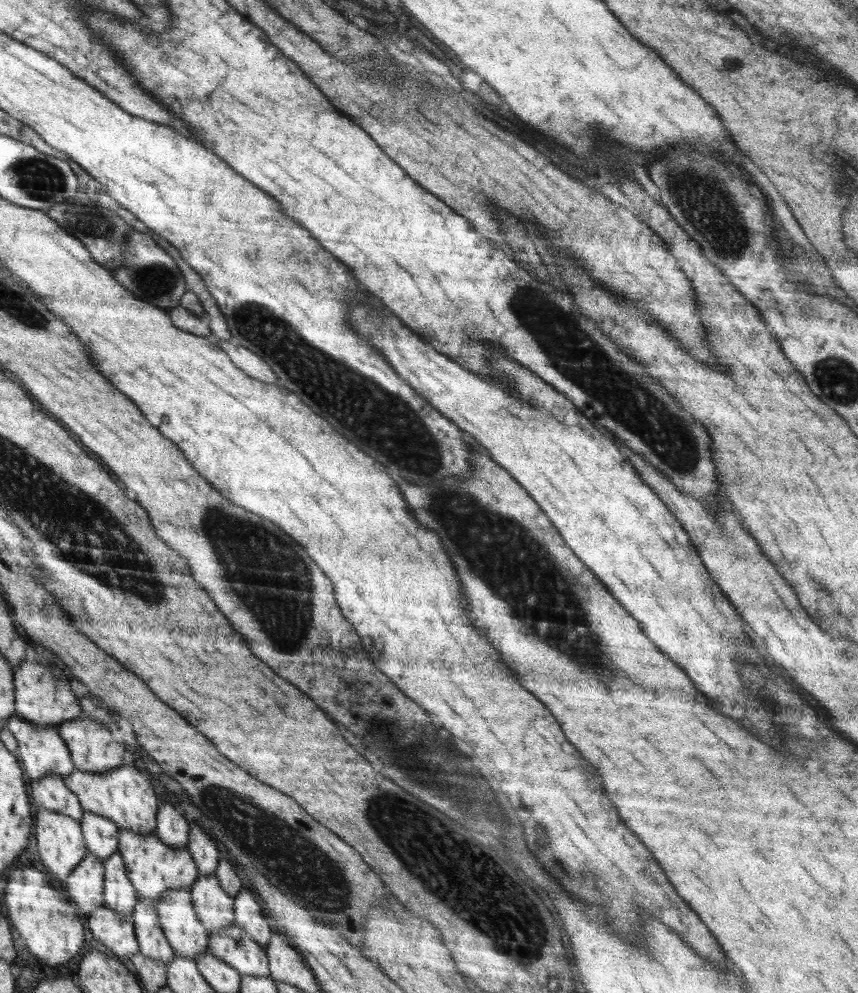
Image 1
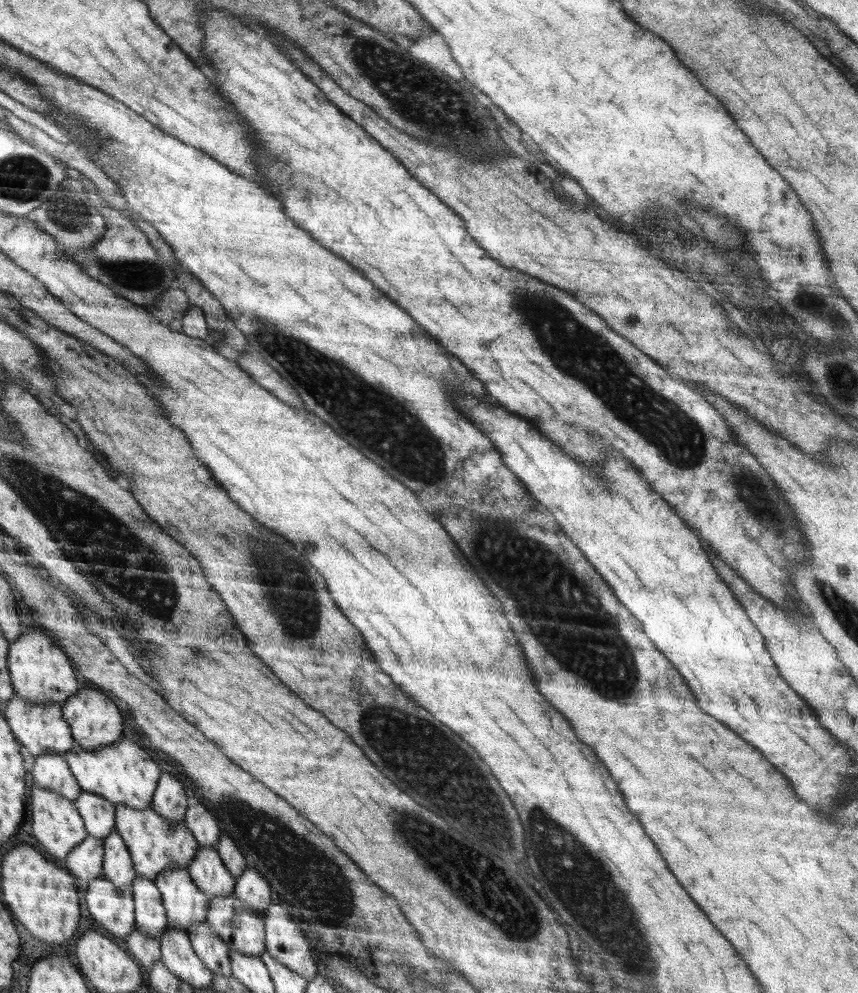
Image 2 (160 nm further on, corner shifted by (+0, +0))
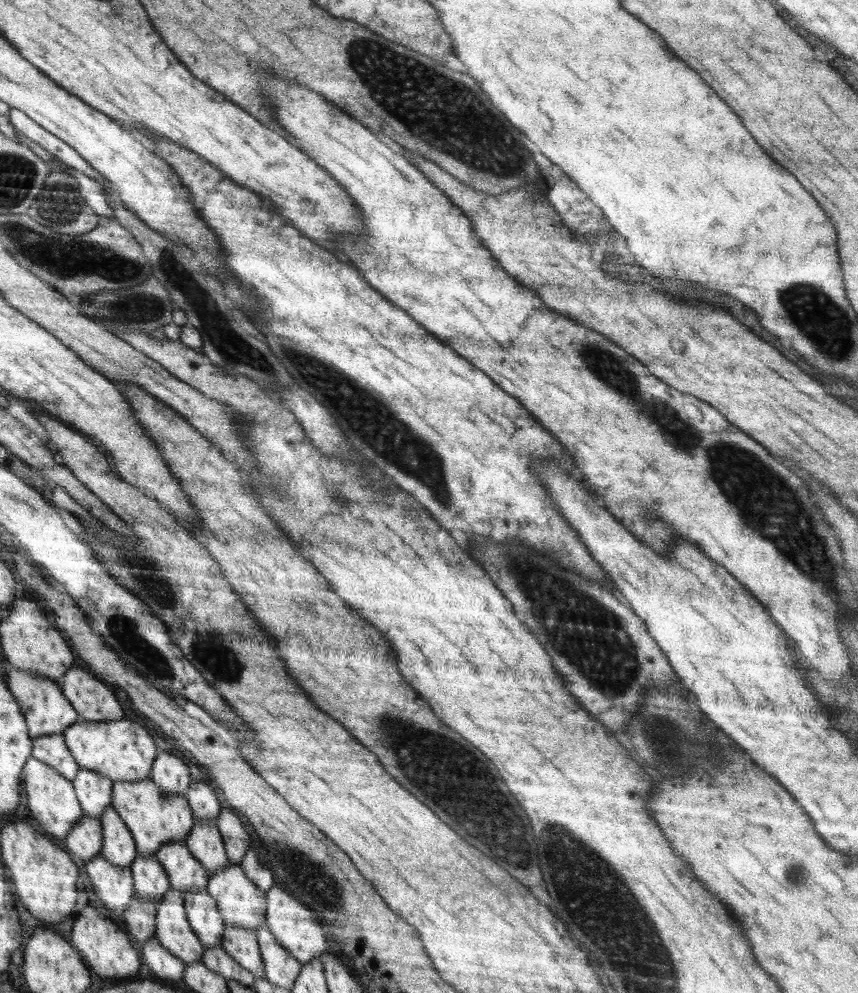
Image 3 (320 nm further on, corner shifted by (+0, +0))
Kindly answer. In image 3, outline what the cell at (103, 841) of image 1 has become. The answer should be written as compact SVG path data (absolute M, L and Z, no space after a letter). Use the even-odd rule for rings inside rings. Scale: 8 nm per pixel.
M79 768L73 782L75 794L83 807L83 814L94 817L101 822L102 811L111 804L114 784L106 776L90 770Z

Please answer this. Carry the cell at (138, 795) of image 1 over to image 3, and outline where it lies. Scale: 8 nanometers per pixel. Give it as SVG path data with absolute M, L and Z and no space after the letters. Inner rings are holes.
M122 717L109 721L76 721L63 732L68 750L82 770L98 772L113 784L118 782L140 782L151 778L156 760L156 744L152 736L136 722Z

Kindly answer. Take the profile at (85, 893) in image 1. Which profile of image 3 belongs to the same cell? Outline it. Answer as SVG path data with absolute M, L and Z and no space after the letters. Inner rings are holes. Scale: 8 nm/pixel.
M83 814L78 826L62 842L67 844L68 852L76 856L76 860L81 860L80 864L84 865L102 853L102 824L98 819Z

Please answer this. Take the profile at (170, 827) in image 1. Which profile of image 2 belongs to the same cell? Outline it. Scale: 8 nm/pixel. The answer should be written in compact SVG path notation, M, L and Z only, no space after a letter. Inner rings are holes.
M168 772L160 776L160 784L156 788L153 809L170 824L184 824L187 811L187 796L182 782Z

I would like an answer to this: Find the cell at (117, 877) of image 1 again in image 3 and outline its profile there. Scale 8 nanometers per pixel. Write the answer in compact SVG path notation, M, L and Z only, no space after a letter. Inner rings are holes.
M111 804L102 811L99 820L103 828L103 857L113 865L129 867L137 855L130 830Z

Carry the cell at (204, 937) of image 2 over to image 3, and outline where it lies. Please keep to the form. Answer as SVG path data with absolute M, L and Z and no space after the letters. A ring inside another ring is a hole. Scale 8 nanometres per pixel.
M207 888L185 893L183 902L186 918L194 934L206 949L221 944L226 924Z

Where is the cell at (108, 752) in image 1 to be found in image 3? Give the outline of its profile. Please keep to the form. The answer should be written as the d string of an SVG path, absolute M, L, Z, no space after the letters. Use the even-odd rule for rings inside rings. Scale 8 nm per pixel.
M72 665L61 684L65 696L79 713L80 721L109 721L124 717L114 692L94 680L86 670Z

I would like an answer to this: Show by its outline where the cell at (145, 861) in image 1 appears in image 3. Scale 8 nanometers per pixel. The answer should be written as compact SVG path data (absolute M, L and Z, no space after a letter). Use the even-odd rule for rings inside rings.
M151 778L140 782L118 782L114 784L111 805L126 824L135 840L138 855L150 856L172 841L184 841L195 827L195 816L185 796L164 796Z

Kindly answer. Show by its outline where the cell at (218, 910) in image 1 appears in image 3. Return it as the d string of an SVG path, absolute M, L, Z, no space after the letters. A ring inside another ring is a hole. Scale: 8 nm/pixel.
M195 822L191 835L185 840L192 854L208 872L208 880L213 872L227 867L229 863L223 837L219 828L212 822Z

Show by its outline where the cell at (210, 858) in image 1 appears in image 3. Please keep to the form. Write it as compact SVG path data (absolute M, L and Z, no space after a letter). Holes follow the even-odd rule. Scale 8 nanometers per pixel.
M202 780L190 783L185 797L192 808L195 822L217 824L217 816L222 808L218 801L218 795L209 784L202 782Z

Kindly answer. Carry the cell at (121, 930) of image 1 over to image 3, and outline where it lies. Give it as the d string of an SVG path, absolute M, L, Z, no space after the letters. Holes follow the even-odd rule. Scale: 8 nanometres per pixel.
M102 853L84 865L92 881L96 900L106 911L122 918L123 910L135 897L131 868L113 865Z

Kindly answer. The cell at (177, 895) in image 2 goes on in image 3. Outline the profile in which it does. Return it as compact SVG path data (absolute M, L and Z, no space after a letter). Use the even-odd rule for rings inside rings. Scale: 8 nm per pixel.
M184 841L163 844L155 855L171 880L171 890L178 891L182 898L186 891L206 888L208 872Z

